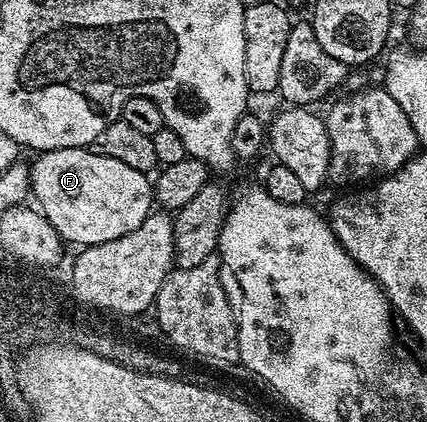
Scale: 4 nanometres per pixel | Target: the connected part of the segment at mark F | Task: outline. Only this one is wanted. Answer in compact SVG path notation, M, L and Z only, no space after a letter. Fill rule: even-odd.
M71 147L41 151L33 159L36 160L31 160L30 163L31 194L34 199L36 195L35 206L50 221L65 244L80 243L81 248L86 248L126 237L126 233L134 233L134 229L138 229L142 221L153 214L154 187L149 176L138 169L130 169L130 165L122 165L122 161L114 161L114 157L99 155L95 149L88 147Z

